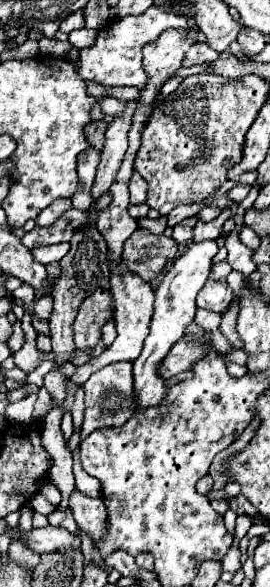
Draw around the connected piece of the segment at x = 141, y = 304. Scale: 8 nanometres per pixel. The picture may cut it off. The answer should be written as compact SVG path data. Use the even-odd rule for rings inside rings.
M109 259L109 269L111 269L111 277L109 277L111 279L111 295L115 301L117 339L97 359L91 359L89 363L77 367L77 371L69 377L69 381L79 387L89 379L91 373L95 373L97 369L101 369L113 361L135 361L139 357L141 347L143 347L143 339L149 335L149 323L151 323L151 315L153 315L153 289L151 289L151 285L147 281L139 279L139 275L135 275L133 271L129 271L123 261L115 263Z

